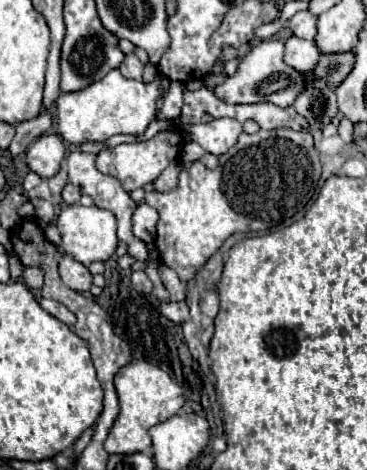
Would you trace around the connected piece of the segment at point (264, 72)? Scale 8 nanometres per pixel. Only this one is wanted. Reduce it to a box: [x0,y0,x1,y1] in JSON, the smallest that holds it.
[212,38,302,106]

